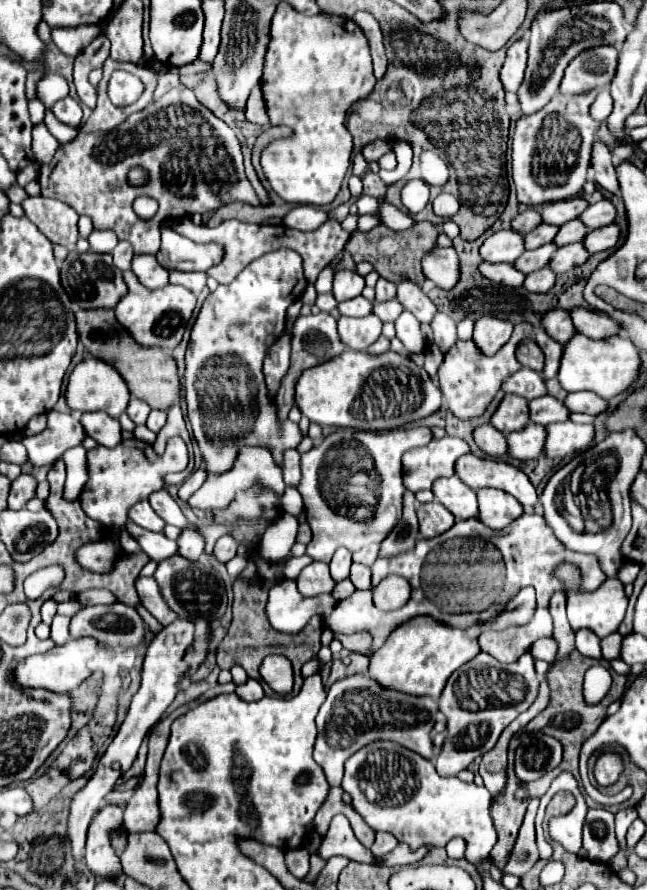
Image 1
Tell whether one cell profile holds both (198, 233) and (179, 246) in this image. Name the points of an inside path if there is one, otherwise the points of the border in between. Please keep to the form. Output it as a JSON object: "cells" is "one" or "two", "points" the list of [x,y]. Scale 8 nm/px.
{"cells":"two","points":[[172,227],[179,235],[188,237],[191,241],[195,241],[195,243],[217,242],[223,247]]}

